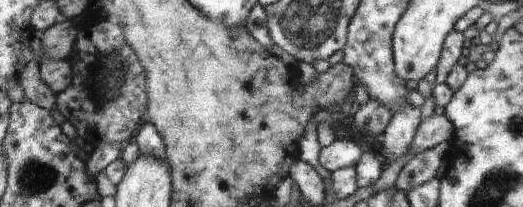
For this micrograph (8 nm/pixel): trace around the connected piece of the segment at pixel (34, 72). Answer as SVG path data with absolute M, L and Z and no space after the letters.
M31 62L28 68L21 72L18 82L23 87L26 100L51 110L56 106L56 93L41 78L39 66L40 62Z

